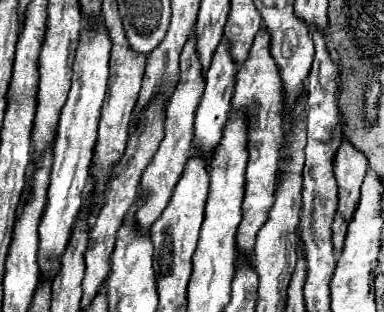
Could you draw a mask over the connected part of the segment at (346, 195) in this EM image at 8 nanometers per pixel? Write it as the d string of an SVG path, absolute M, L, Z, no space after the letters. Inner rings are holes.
M343 140L341 148L337 150L337 160L333 170L339 184L339 208L333 222L333 244L335 250L341 252L347 226L353 218L357 200L360 198L361 180L365 178L367 172L367 158L363 152L353 148L349 140Z

